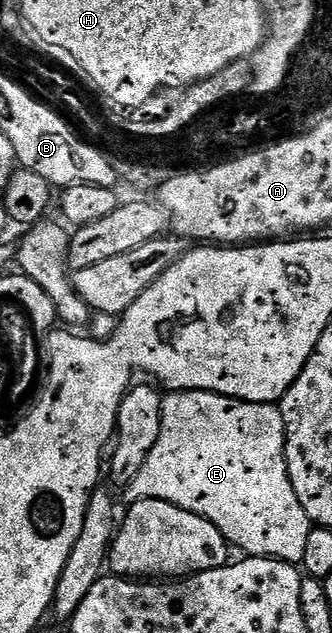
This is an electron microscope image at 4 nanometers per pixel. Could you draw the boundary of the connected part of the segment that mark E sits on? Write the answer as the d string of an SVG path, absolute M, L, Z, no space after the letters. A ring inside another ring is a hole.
M191 389L185 393L169 392L162 403L162 431L158 431L158 443L154 443L154 451L150 451L142 471L138 471L138 475L132 480L131 486L127 490L127 493L129 492L127 500L129 502L145 501L146 499L169 501L194 515L204 517L210 523L214 523L214 527L218 527L218 531L222 531L229 546L236 548L237 545L242 551L241 554L250 557L272 557L276 561L289 563L303 562L306 555L306 535L310 535L314 526L312 520L306 515L302 503L298 503L298 495L294 495L294 483L290 483L288 464L284 454L284 427L284 420L275 404L259 405L197 389Z

